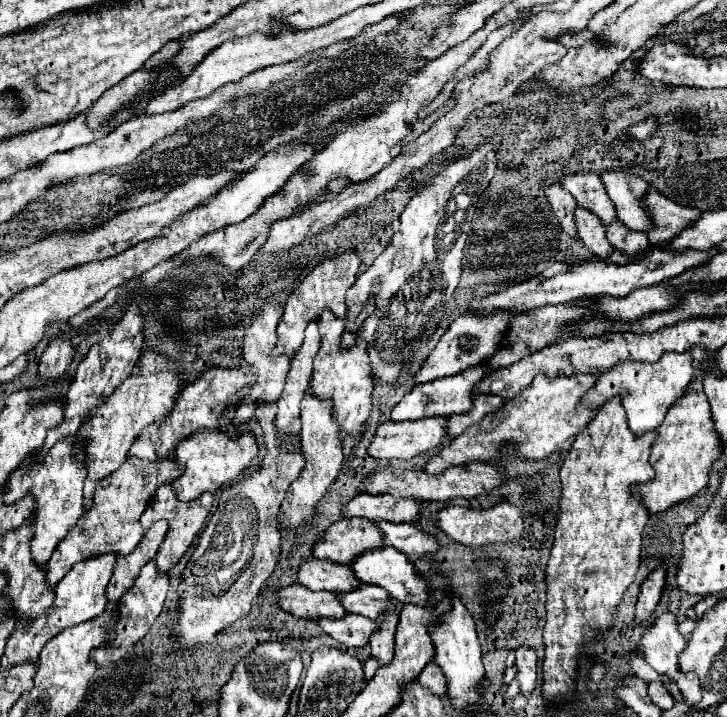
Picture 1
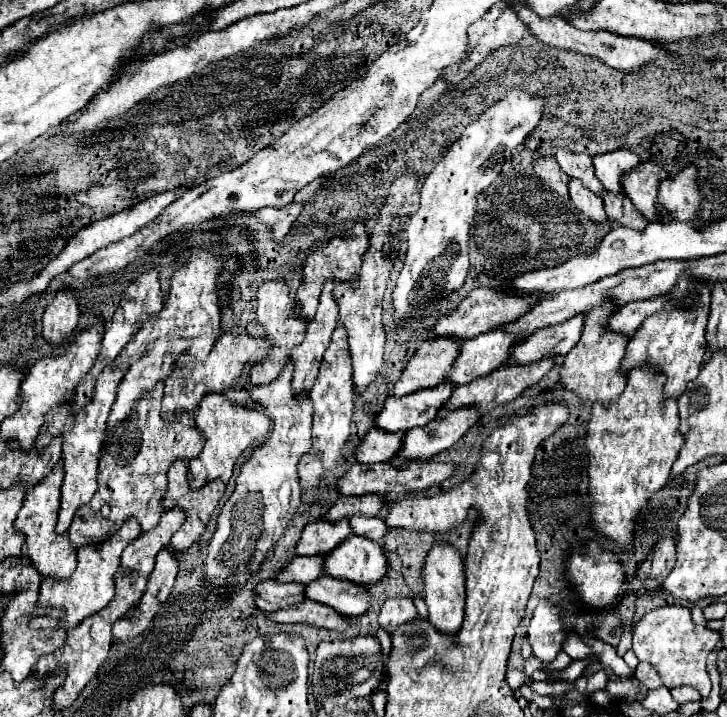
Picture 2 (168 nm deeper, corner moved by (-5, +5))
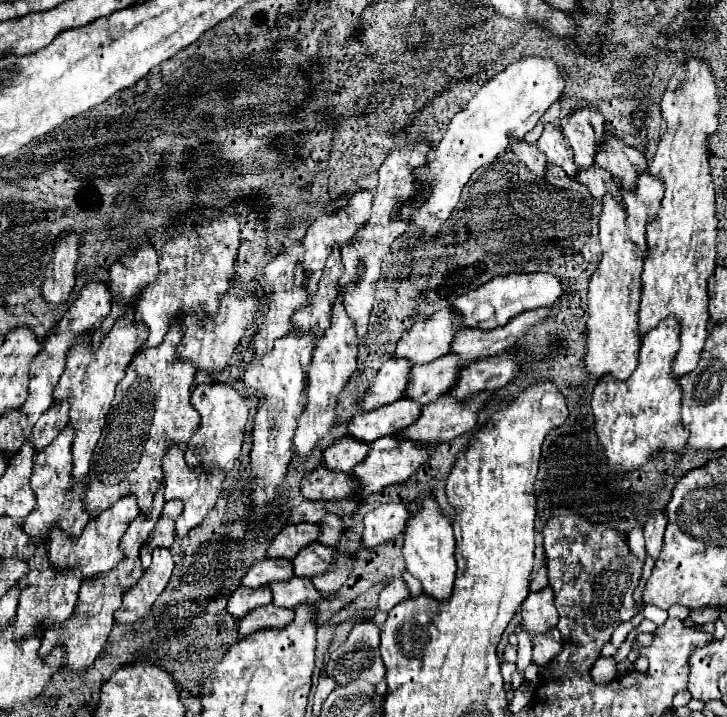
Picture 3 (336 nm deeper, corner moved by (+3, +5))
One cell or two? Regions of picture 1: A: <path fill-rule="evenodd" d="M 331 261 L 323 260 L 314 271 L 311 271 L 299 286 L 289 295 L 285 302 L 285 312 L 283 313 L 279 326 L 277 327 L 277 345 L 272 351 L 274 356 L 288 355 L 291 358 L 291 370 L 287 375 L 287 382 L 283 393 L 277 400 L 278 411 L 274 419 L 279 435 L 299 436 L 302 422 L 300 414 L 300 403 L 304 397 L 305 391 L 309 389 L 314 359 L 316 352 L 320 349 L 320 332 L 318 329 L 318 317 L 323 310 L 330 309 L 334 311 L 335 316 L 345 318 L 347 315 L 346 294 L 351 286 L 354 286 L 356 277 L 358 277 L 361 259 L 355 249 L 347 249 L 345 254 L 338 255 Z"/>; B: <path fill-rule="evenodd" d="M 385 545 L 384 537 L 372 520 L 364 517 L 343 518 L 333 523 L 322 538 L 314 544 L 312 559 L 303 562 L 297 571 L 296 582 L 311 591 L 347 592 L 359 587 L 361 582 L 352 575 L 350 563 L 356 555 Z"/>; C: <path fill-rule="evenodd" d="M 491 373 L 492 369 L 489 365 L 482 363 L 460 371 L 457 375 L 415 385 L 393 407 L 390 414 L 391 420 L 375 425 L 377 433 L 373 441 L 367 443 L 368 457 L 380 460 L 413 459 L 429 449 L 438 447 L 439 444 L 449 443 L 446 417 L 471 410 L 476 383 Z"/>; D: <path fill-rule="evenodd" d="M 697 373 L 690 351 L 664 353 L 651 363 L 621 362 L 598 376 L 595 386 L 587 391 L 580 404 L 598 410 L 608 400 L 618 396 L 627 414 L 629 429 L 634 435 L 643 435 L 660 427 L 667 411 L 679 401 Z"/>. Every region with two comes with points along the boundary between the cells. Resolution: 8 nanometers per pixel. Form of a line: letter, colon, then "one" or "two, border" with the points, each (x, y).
A: two, border (317, 318), (314, 318), (304, 329), (302, 342), (292, 355), (292, 358)
B: two, border (313, 557), (332, 560), (349, 566)
C: two, border (445, 418), (441, 415), (418, 418), (414, 421), (396, 422), (391, 420)
D: one

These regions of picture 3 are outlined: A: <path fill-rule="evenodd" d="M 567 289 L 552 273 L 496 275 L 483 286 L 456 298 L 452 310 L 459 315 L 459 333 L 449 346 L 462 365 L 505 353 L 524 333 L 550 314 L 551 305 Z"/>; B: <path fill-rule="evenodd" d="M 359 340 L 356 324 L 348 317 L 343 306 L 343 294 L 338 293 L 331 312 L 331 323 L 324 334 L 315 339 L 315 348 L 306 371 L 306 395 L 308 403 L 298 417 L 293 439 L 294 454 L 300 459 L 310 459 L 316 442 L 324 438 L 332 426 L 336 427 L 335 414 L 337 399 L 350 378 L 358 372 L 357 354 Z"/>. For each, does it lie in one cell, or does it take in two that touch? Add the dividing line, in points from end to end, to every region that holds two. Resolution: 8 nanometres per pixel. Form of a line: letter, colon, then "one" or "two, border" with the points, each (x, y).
A: two, border (550, 307), (530, 309), (516, 315), (505, 325), (492, 329), (459, 329)
B: one

